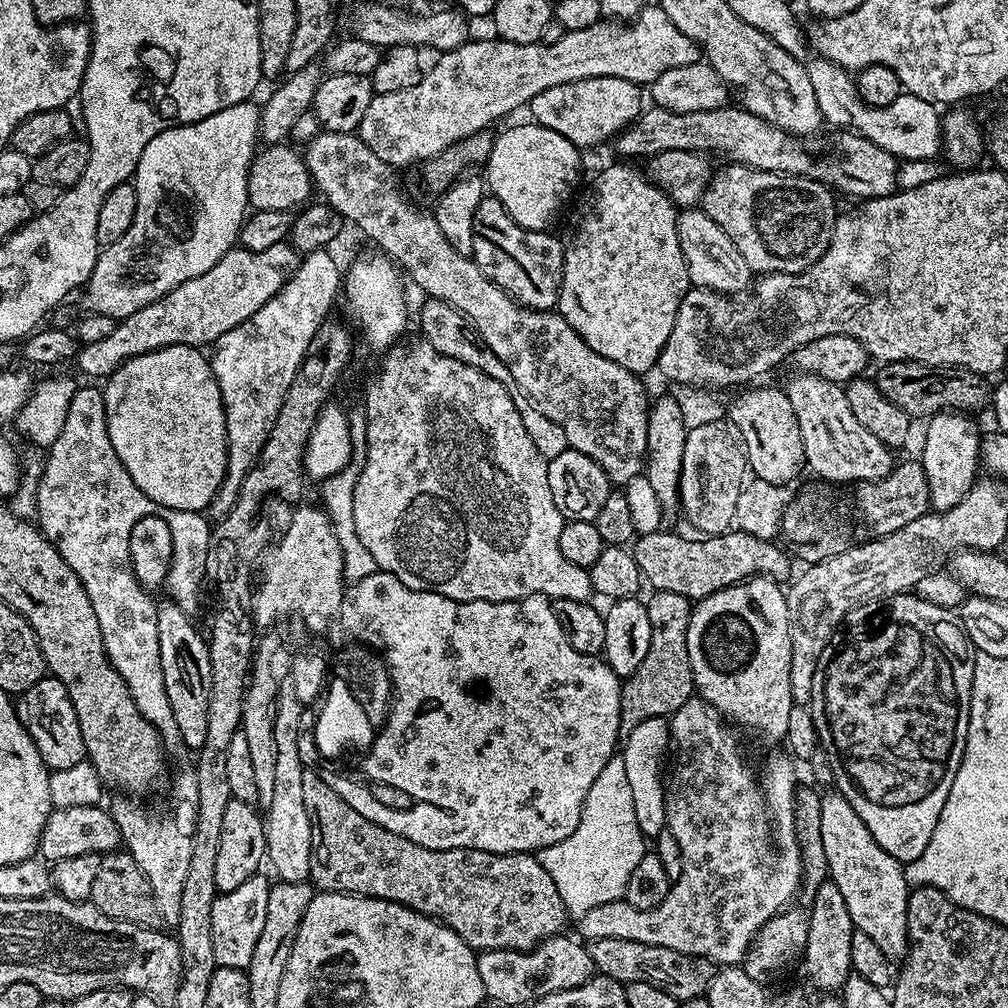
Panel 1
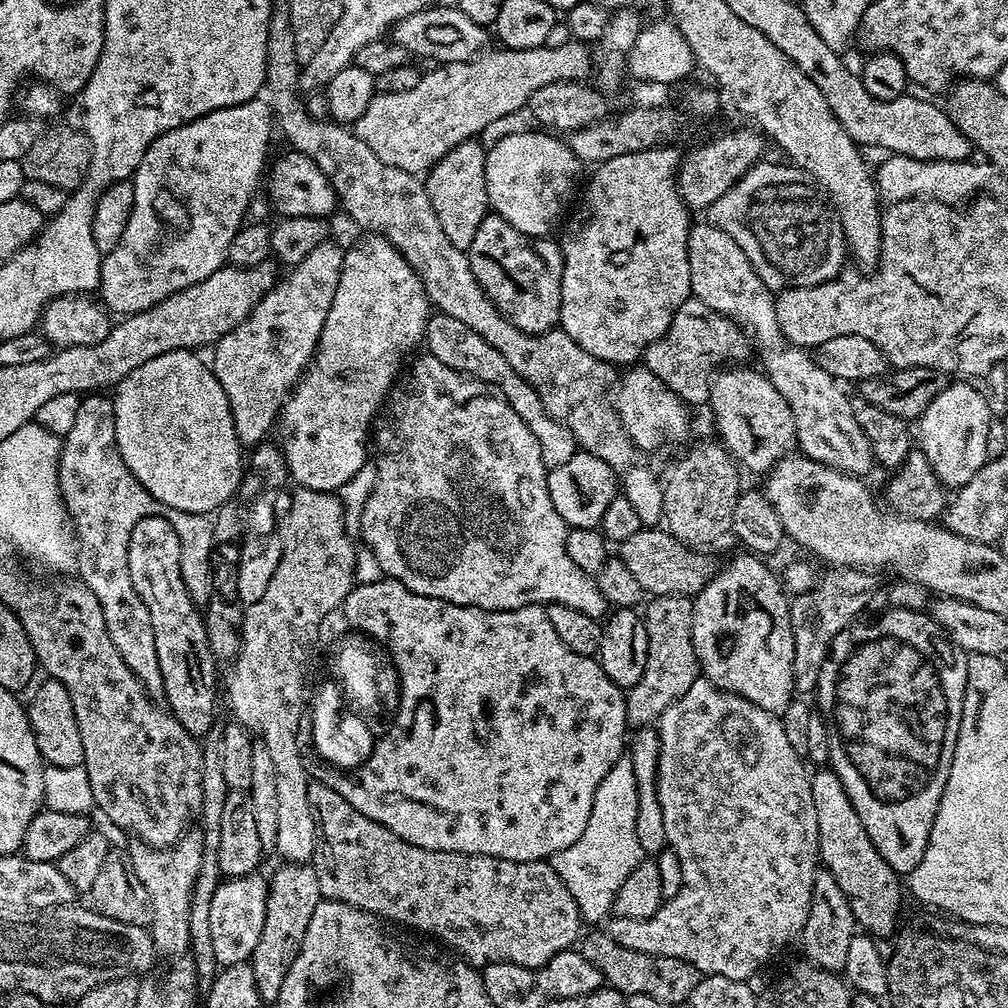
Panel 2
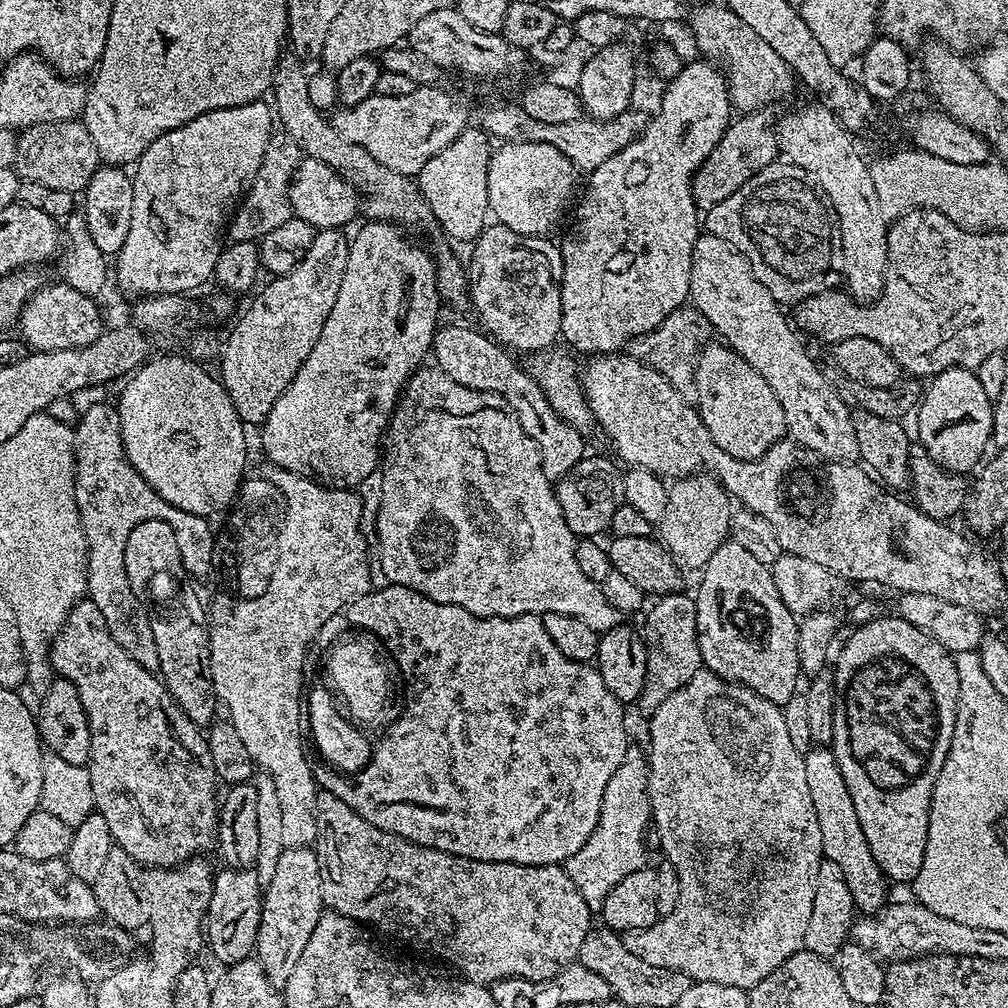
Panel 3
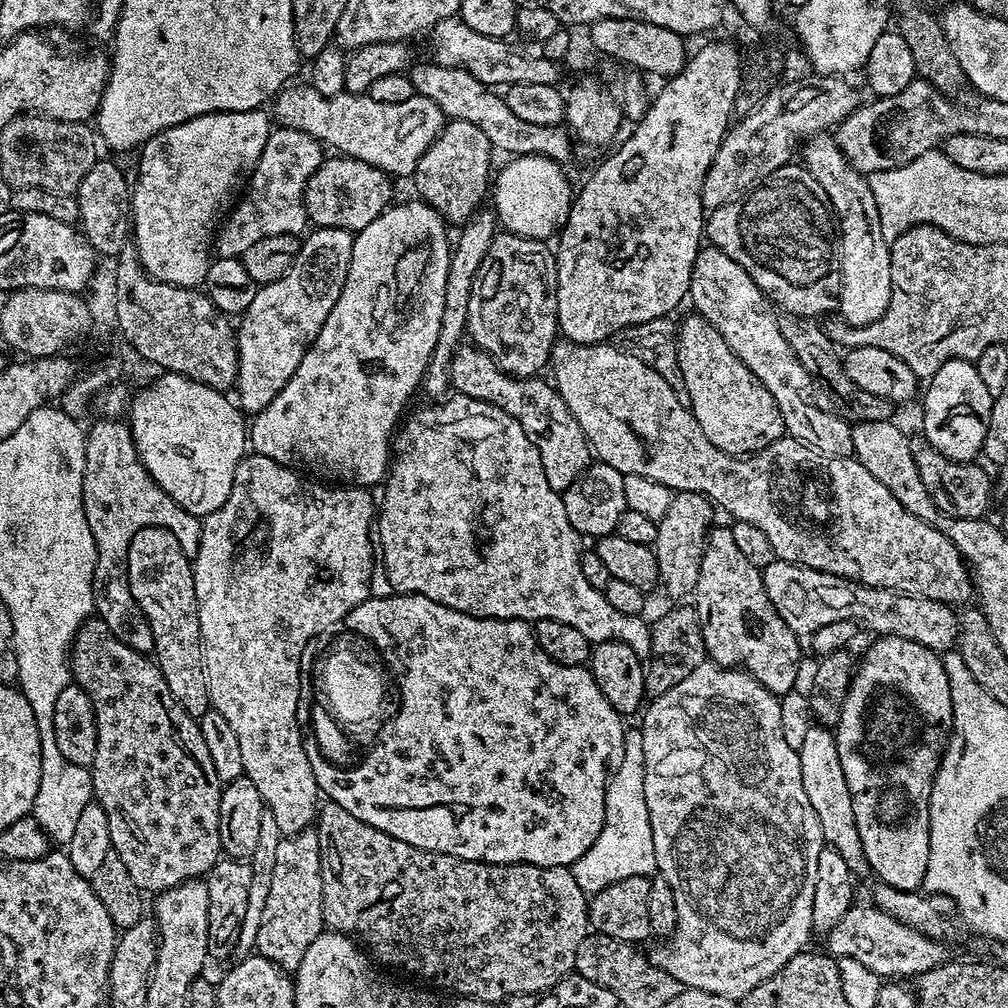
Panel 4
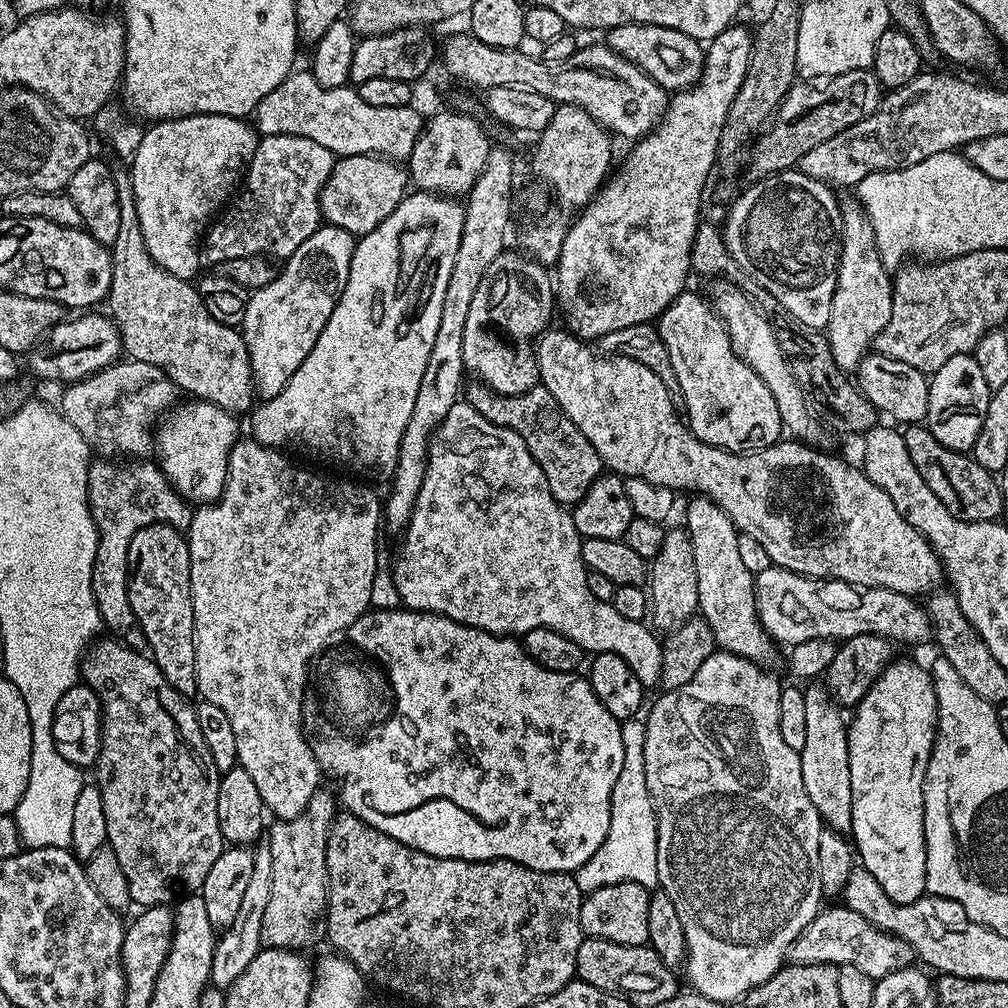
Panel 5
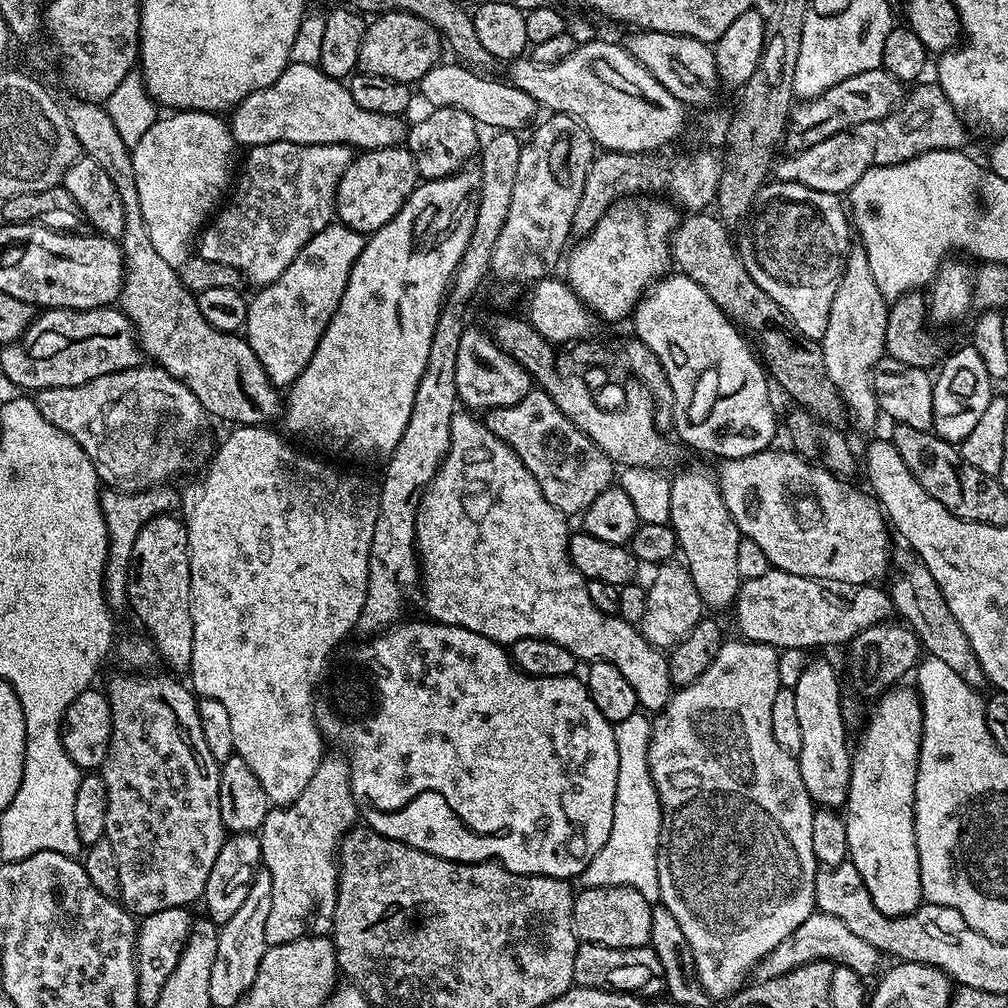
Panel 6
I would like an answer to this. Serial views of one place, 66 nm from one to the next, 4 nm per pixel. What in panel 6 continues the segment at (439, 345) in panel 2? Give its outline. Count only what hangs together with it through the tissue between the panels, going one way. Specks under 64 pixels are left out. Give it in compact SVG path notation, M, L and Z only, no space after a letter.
M533 390L509 408L493 408L487 413L488 429L506 442L522 458L526 470L534 474L546 502L565 514L583 514L602 494L613 487L614 463L582 430L555 405L547 393Z

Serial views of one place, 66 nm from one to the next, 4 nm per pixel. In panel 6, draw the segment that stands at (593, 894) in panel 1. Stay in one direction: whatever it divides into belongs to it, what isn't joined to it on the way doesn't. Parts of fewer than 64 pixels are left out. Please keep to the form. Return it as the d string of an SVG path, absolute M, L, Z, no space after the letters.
M643 711L630 714L630 718L622 718L622 722L614 725L614 742L618 742L618 786L614 790L614 822L610 826L610 838L606 838L606 846L598 850L598 854L586 866L582 877L585 888L598 886L630 886L642 894L642 898L656 902L660 900L658 886L658 858L656 852L660 849L660 823L662 810L658 790L654 786L654 778L650 776L648 747L652 737L652 720Z

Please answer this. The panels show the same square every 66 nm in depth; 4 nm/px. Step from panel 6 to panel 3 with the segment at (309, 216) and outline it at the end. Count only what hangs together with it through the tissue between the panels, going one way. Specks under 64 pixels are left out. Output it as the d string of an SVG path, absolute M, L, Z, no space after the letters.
M277 131L268 139L266 154L262 154L262 166L258 166L258 174L249 183L227 225L226 232L232 240L259 241L261 236L270 234L274 226L282 226L282 222L293 219L292 207L288 201L288 187L301 159L298 142L294 142L294 138L290 138L287 132Z

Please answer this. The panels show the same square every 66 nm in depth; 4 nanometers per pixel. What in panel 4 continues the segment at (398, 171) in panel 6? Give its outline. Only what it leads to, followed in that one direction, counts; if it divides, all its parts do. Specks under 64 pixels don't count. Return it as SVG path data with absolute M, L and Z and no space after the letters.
M332 154L325 158L310 174L304 191L304 205L309 221L316 228L341 228L353 234L362 231L378 214L393 203L393 177L380 168L372 168L366 162L353 160L351 156Z

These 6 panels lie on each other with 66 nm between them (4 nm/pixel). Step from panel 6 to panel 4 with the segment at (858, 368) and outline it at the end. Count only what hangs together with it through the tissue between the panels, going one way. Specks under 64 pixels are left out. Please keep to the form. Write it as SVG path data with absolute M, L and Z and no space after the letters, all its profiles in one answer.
M821 134L813 136L807 141L802 148L802 156L804 152L803 167L808 169L808 173L818 182L818 186L822 186L822 190L826 190L826 198L832 203L832 210L836 217L838 225L838 259L840 262L840 291L838 293L838 312L845 324L851 324L854 328L861 328L870 322L874 322L878 318L882 318L882 314L886 314L886 306L890 306L890 294L892 293L892 283L890 282L890 262L892 261L892 250L890 241L886 238L886 234L882 234L882 218L878 218L878 202L874 202L874 190L870 190L868 185L868 176L860 172L848 159L844 157L844 151L840 145L836 143L835 135Z

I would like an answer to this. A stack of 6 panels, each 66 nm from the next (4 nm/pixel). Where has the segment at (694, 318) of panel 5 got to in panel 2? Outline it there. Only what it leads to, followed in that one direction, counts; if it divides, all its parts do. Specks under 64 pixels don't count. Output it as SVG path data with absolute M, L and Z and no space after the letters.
M732 366L715 373L712 388L708 391L708 404L720 431L719 443L727 448L737 465L744 467L745 464L752 472L767 474L793 451L796 444L794 414L790 414L786 398L774 390L763 371L740 367L744 366Z

